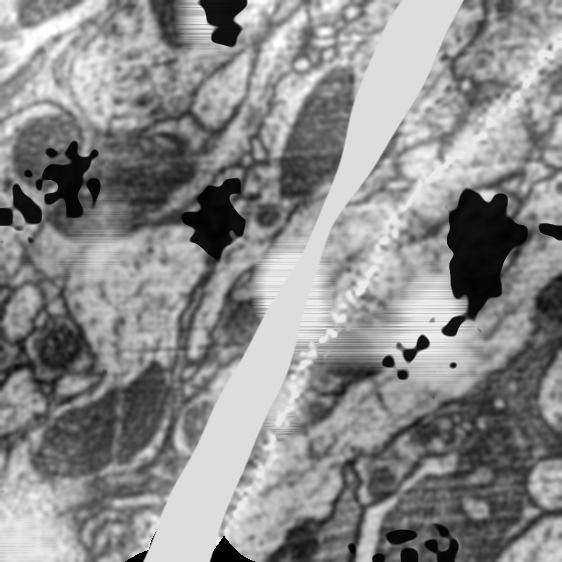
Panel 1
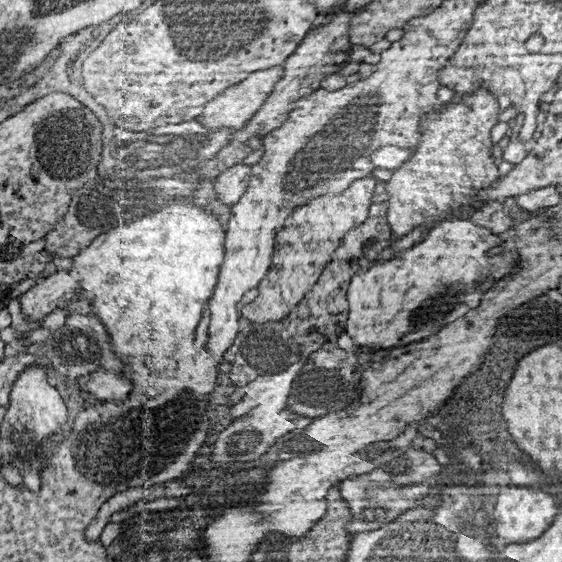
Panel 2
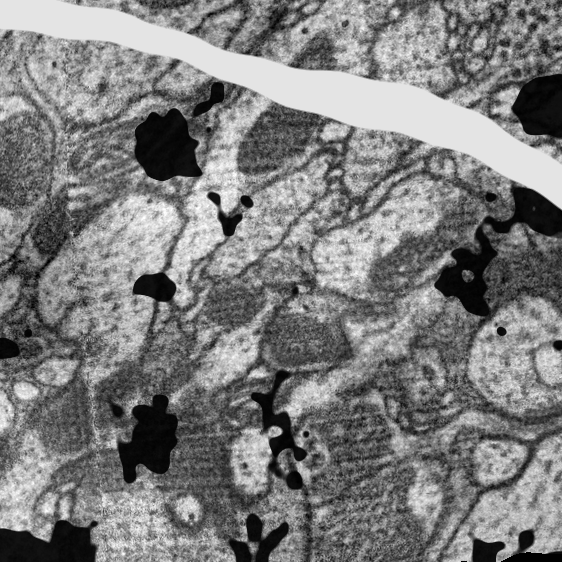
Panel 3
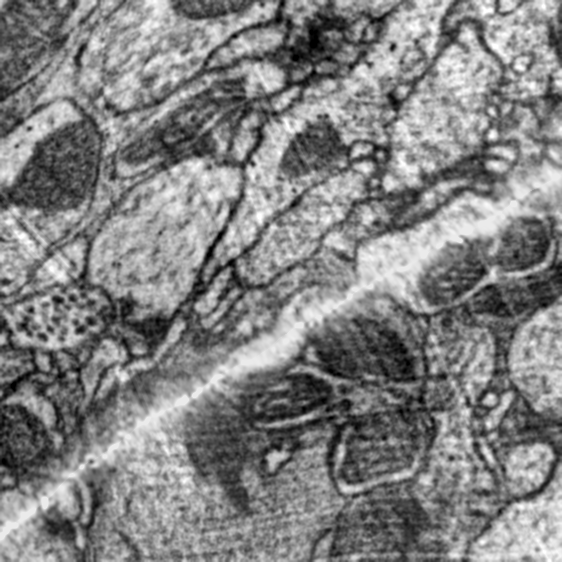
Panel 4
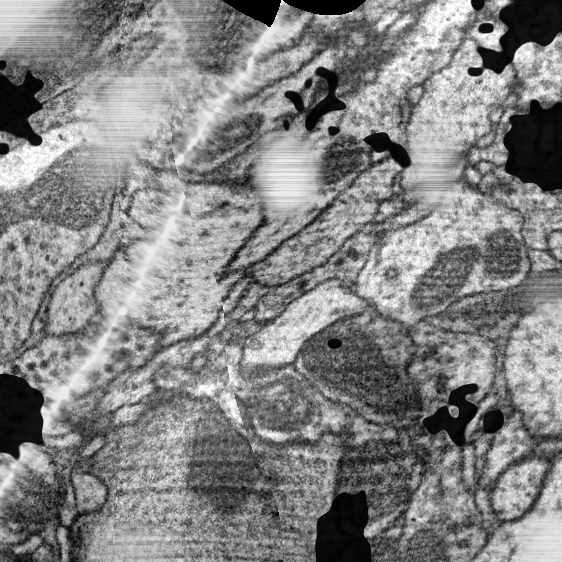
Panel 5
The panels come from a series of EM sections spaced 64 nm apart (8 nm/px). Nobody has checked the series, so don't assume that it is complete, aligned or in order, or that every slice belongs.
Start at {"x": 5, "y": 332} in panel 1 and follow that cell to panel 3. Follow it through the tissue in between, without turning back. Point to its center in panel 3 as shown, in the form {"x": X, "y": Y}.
{"x": 3, "y": 295}

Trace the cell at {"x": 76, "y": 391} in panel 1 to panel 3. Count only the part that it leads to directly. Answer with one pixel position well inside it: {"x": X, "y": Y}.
{"x": 56, "y": 372}

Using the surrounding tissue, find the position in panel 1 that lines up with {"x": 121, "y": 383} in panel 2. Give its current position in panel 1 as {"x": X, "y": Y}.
{"x": 101, "y": 372}

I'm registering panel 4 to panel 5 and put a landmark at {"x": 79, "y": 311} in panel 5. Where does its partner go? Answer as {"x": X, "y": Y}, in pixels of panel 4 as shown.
{"x": 73, "y": 264}

